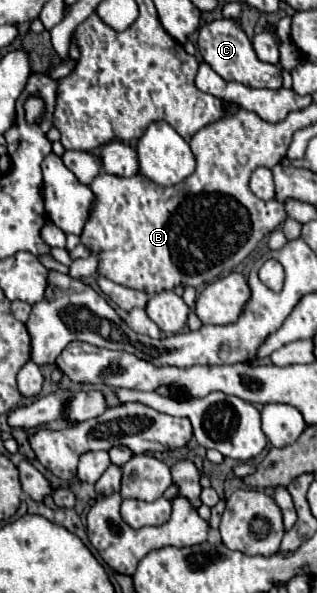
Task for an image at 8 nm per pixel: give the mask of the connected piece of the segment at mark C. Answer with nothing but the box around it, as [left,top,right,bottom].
[198,19,282,89]

